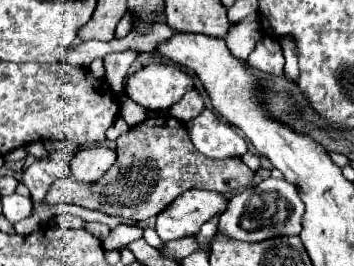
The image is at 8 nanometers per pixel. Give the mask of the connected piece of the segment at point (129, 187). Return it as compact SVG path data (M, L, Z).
M152 116L142 124L136 124L118 140L118 158L114 168L106 176L86 186L72 178L58 178L48 190L46 204L80 204L92 210L106 212L110 216L122 216L132 220L146 220L160 214L172 200L190 188L204 188L214 192L236 192L252 184L254 172L240 158L212 160L202 156L186 130L186 126L172 116Z

